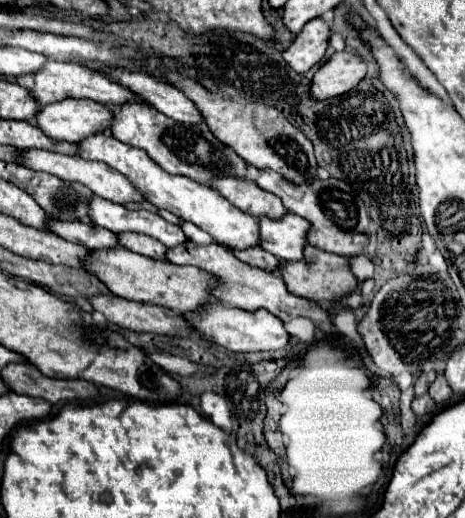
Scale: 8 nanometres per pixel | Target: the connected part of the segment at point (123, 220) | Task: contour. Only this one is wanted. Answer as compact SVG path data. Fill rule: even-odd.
M94 197L90 201L90 219L98 227L104 227L112 233L130 231L130 233L142 233L142 235L154 237L160 243L164 243L168 249L178 247L186 241L186 235L180 225L168 223L160 215L144 211L144 209L130 211L124 205L110 203L102 197Z

